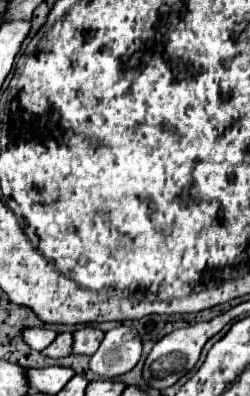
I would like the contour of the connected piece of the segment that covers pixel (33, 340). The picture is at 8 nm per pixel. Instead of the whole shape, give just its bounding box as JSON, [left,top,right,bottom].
[21,327,57,351]

